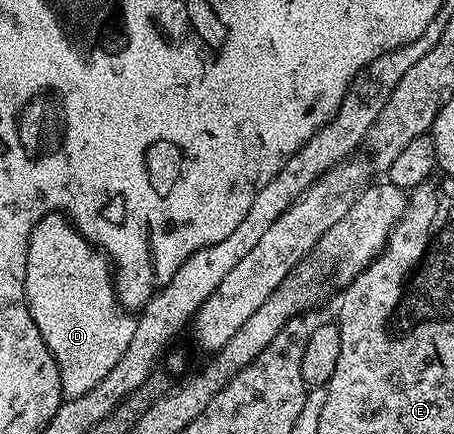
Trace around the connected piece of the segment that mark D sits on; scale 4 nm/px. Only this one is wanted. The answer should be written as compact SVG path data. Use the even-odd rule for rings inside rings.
M63 213L48 214L40 219L32 230L28 241L24 299L28 302L28 311L46 348L58 364L60 392L65 399L84 396L86 392L90 392L90 388L106 380L106 372L110 372L110 368L114 368L114 364L122 360L126 348L130 348L137 315L125 310L120 303L114 270L109 259L84 237Z

